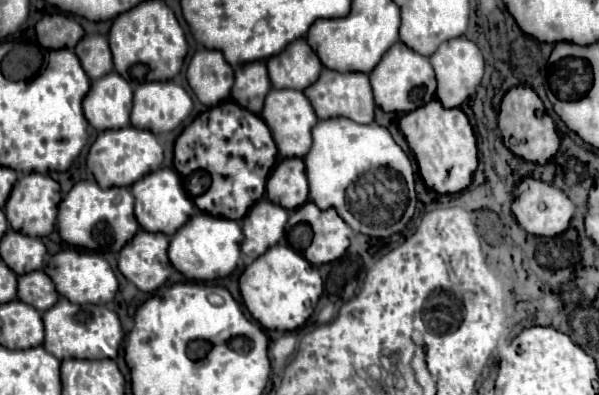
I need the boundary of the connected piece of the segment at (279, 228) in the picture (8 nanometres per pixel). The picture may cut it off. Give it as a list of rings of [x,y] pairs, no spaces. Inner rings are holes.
[[[267,198],[257,202],[253,210],[243,220],[243,234],[245,242],[241,244],[241,250],[245,256],[257,258],[267,248],[277,244],[285,236],[285,224],[287,224],[287,210],[281,206],[273,206]]]

